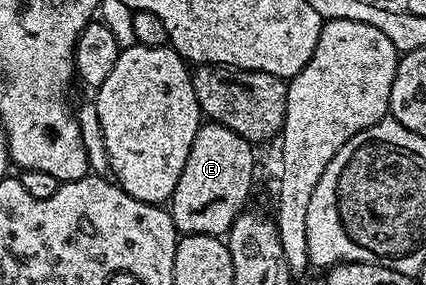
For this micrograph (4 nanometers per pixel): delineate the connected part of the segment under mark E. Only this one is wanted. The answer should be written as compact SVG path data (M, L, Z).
M212 122L202 123L195 134L195 142L191 142L191 154L187 154L187 166L183 166L183 174L179 174L179 182L171 197L171 211L178 233L207 234L224 237L229 227L235 222L240 212L246 211L249 191L253 188L253 152L254 145L245 140L235 130L227 130L227 126Z

